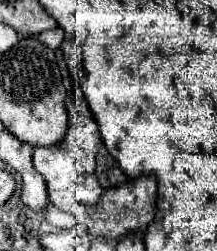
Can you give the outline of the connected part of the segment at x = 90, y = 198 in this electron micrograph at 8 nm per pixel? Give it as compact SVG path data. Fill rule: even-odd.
M73 116L67 134L63 140L55 146L37 146L33 150L33 164L37 172L45 178L49 200L59 210L71 210L71 204L95 204L101 194L99 180L95 176L95 156L101 142L101 134L97 130L97 124L81 116Z

